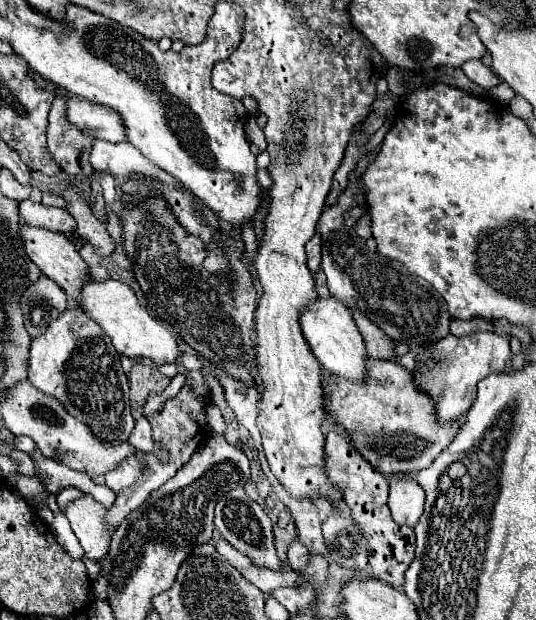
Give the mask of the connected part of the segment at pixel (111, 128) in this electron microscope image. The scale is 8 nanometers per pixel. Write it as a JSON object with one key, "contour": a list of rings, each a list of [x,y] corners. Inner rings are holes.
{"contour":[[[72,98],[68,102],[68,120],[94,138],[108,142],[126,140],[126,126],[122,122],[122,116],[108,106],[100,106],[84,98]]]}

